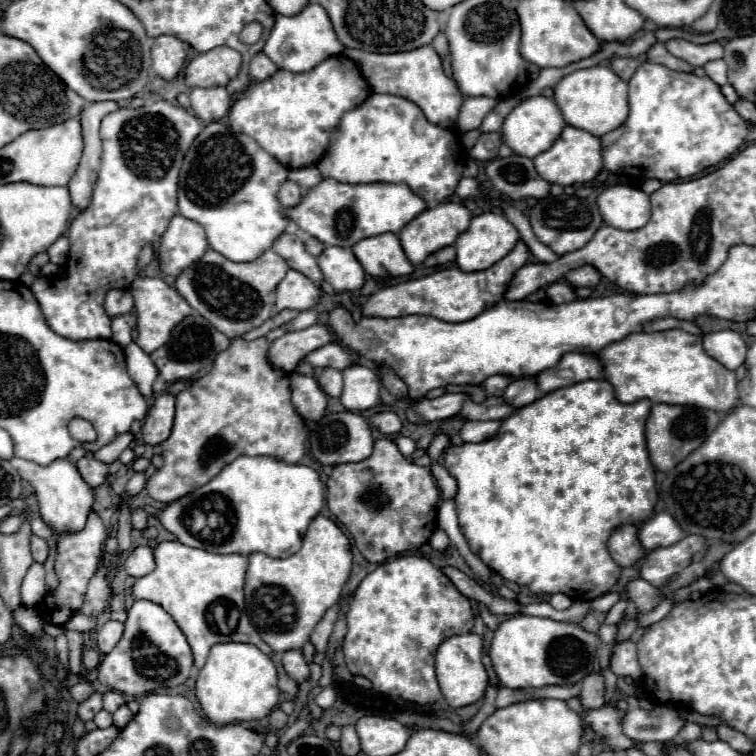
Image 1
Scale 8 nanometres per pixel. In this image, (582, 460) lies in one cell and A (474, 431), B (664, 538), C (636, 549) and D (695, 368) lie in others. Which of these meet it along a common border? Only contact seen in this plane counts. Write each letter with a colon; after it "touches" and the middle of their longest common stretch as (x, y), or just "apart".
A: touches (485, 439)
B: touches (648, 518)
C: touches (609, 537)
D: touches (618, 398)

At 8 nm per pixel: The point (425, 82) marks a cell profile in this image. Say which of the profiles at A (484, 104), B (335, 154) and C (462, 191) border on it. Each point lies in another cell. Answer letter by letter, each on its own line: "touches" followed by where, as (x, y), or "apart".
A: touches (458, 113)
B: touches (418, 107)
C: apart

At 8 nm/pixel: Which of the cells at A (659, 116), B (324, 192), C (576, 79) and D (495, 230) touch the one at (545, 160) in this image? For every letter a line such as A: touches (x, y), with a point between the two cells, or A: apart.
A: touches (601, 152)
B: apart
C: touches (583, 129)
D: apart

